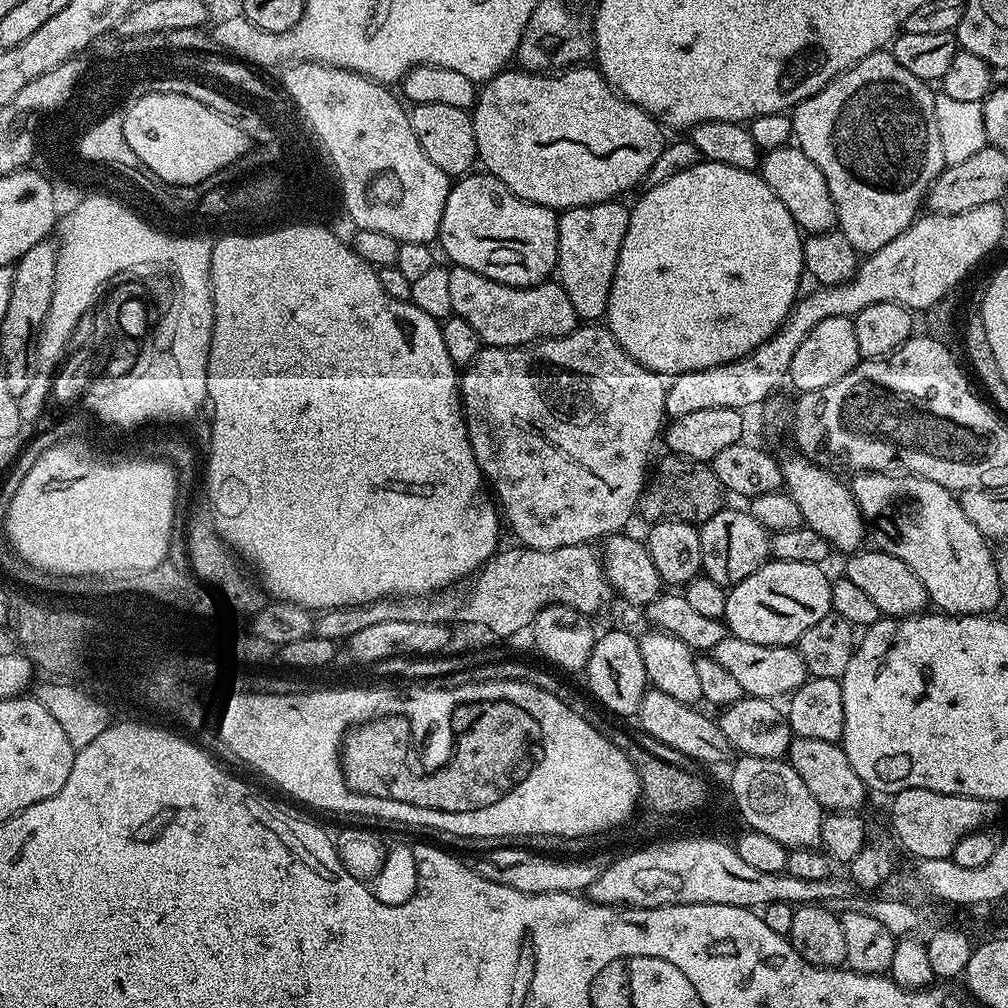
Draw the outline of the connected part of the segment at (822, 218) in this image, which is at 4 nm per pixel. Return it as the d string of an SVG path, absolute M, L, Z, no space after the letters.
M795 146L775 148L764 152L762 163L758 168L759 175L764 177L766 186L778 194L778 202L790 210L794 222L805 233L827 232L836 224L836 207L828 189L826 178L822 178L822 170L806 158L806 154Z

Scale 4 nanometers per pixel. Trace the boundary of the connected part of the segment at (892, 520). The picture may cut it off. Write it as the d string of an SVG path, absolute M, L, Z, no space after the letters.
M862 472L851 477L850 487L858 502L867 527L870 529L870 540L875 547L886 554L895 554L918 574L922 586L926 586L929 601L939 611L949 616L982 616L993 611L992 607L1000 604L1000 579L996 569L997 557L992 556L989 541L966 518L960 508L959 499L949 489L930 482L925 476L899 474L892 472Z

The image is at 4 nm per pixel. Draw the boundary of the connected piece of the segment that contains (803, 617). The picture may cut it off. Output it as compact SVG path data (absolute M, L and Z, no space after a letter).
M769 559L750 578L732 585L726 598L726 610L722 617L728 625L728 631L733 636L742 638L742 642L758 642L758 646L795 645L814 622L826 618L832 611L832 580L824 573L819 564L806 562L782 562Z

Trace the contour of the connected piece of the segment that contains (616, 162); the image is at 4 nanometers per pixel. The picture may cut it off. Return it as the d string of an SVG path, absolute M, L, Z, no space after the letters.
M573 66L557 71L555 74L545 74L542 72L525 72L515 70L497 71L479 89L476 103L471 109L470 115L474 126L474 142L476 143L476 154L479 163L484 163L483 171L489 176L497 176L499 180L508 187L516 196L521 196L524 200L529 200L531 204L541 204L553 210L563 210L566 208L577 208L587 204L601 204L607 200L620 198L623 192L631 190L635 184L639 185L650 166L654 166L654 161L658 159L658 154L662 154L666 143L665 129L656 117L650 115L646 110L642 110L637 104L631 104L625 96L620 95L608 79L600 72L596 66Z

